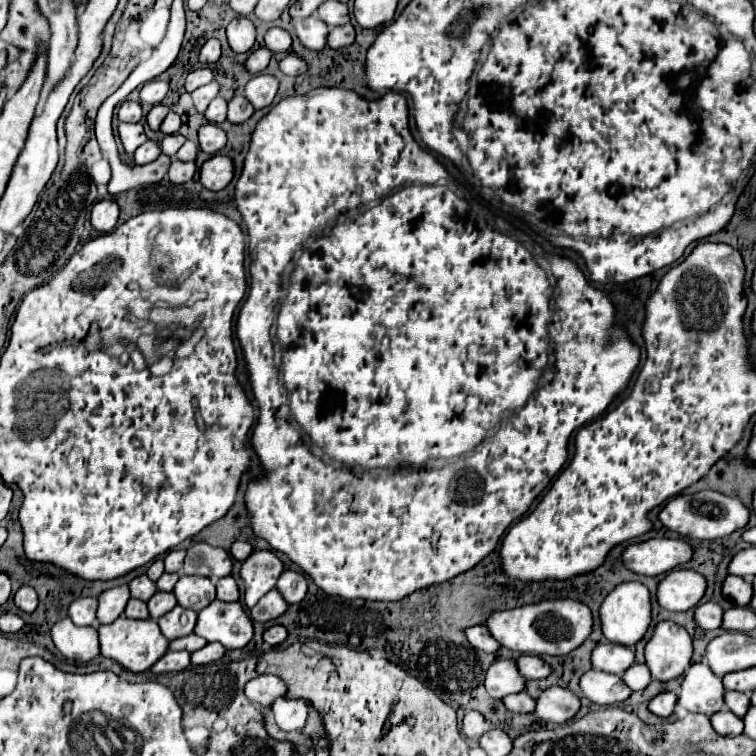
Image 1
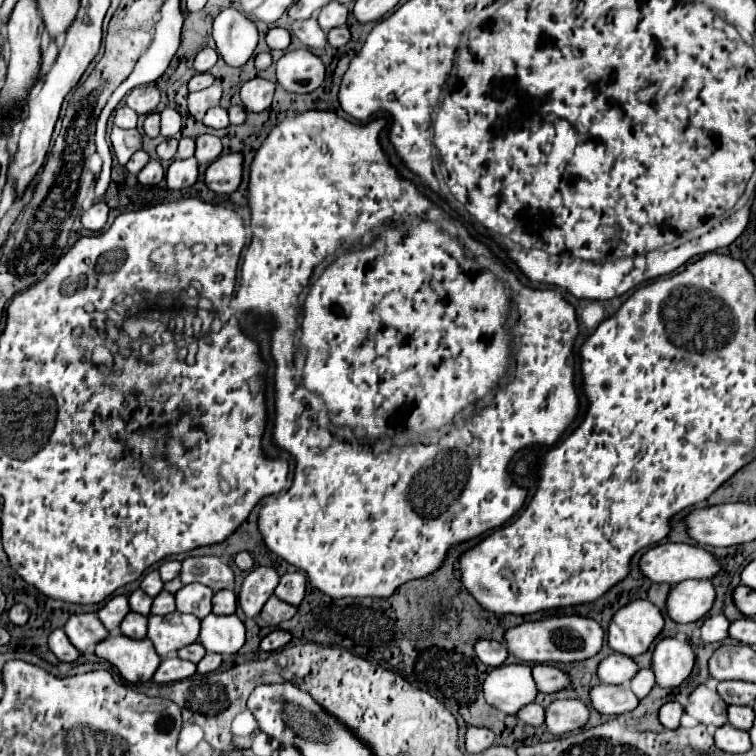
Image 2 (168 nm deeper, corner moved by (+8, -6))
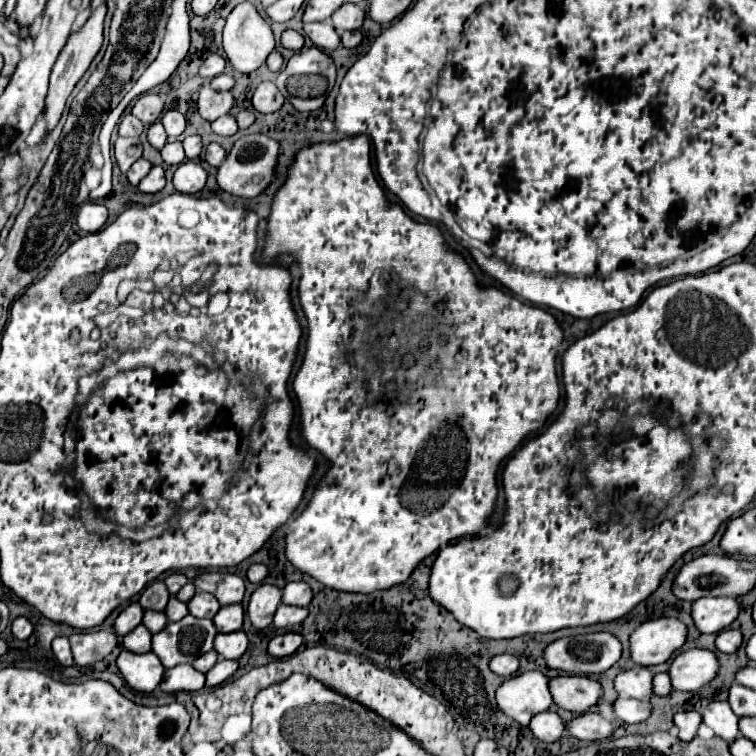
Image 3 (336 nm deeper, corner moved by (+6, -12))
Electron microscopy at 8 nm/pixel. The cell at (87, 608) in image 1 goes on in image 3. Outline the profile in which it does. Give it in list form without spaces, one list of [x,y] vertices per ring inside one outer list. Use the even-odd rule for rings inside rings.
[[[86,630],[80,634],[70,636],[74,664],[76,666],[90,666],[112,652],[116,646],[116,634],[106,630]]]

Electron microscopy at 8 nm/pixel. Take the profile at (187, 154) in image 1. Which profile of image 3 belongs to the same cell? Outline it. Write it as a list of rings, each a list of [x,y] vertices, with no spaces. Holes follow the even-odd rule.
[[[188,136],[188,138],[184,138],[184,152],[186,152],[186,158],[192,158],[192,160],[196,160],[198,156],[200,156],[200,152],[202,152],[202,138],[200,136]]]

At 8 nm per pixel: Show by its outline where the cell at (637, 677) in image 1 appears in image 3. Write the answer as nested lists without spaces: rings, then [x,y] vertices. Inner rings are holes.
[[[656,674],[654,676],[654,692],[658,696],[668,696],[672,692],[672,682],[668,674]]]

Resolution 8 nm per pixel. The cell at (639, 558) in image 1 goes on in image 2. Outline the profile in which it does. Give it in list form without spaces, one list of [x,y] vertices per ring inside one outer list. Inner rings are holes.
[[[664,542],[642,554],[640,570],[652,582],[678,584],[688,578],[712,578],[720,570],[720,564],[704,548]]]

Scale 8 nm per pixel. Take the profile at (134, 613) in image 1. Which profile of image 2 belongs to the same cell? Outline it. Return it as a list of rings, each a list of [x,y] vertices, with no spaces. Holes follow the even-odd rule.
[[[128,612],[126,618],[122,620],[120,632],[138,640],[138,638],[146,636],[146,628],[148,628],[148,616],[142,616],[142,614],[136,614],[136,612]]]

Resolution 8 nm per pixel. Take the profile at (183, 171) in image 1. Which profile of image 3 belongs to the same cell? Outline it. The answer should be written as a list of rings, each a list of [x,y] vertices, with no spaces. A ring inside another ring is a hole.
[[[184,160],[174,172],[174,188],[182,194],[196,194],[204,188],[208,172],[202,168],[200,162]]]

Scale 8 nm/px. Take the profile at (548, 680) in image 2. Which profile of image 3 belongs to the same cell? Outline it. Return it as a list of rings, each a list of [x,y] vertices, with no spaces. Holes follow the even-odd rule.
[[[560,676],[550,680],[554,702],[574,714],[584,714],[596,706],[602,696],[602,684],[588,676]]]

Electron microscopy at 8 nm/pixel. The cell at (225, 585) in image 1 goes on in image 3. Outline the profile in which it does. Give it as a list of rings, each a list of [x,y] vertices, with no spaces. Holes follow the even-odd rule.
[[[240,604],[222,606],[214,616],[214,624],[218,632],[224,632],[224,634],[238,632],[242,628],[242,622],[244,622],[244,608]]]

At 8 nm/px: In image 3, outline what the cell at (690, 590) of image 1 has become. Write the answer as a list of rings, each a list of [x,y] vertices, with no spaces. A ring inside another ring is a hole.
[[[702,598],[692,604],[696,628],[704,634],[718,634],[738,618],[740,604],[736,598]]]

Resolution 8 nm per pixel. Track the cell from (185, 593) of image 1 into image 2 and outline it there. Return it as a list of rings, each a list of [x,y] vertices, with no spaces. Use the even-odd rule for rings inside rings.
[[[186,584],[176,594],[176,610],[184,614],[194,614],[200,620],[212,612],[212,596],[214,592],[204,584]]]

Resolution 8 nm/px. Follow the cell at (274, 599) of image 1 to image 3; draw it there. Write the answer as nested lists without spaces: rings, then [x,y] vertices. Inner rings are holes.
[[[280,604],[276,614],[274,614],[274,626],[276,628],[286,628],[286,626],[296,626],[300,622],[304,622],[308,616],[308,608],[300,608],[300,606],[286,606]]]

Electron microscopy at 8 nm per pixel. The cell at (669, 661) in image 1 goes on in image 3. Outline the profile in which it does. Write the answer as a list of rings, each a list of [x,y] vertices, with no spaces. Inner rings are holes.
[[[694,648],[674,658],[668,674],[672,678],[674,690],[696,692],[706,684],[710,684],[718,676],[718,670],[720,662],[714,652]]]

